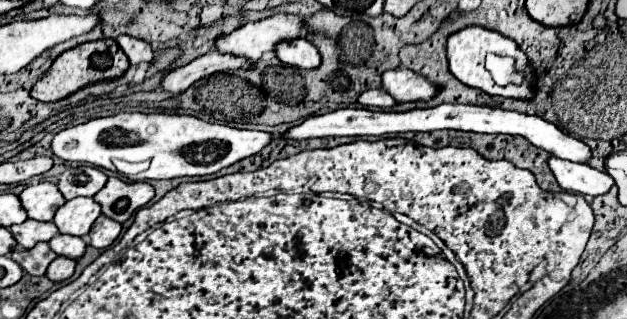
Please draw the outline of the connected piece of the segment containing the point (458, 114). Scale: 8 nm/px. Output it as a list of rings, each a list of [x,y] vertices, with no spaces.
[[[441,104],[435,108],[417,108],[411,112],[389,112],[389,110],[365,110],[365,108],[343,108],[323,116],[311,116],[303,120],[299,126],[291,128],[285,138],[291,140],[307,140],[307,138],[329,138],[329,136],[387,136],[401,132],[435,132],[435,130],[461,130],[461,132],[477,132],[477,134],[509,134],[523,136],[533,146],[571,162],[587,162],[591,158],[591,150],[581,140],[561,132],[555,124],[521,112],[509,112],[503,108],[489,106],[471,106],[471,104]]]

